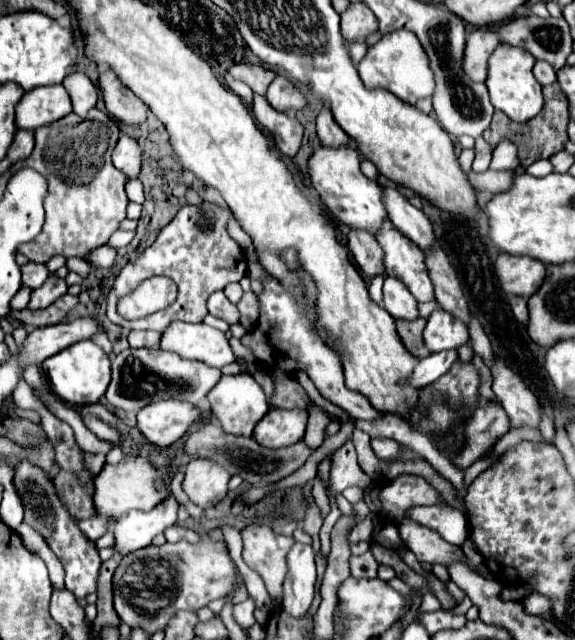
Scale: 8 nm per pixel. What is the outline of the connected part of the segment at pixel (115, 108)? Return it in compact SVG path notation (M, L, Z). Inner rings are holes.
M113 71L101 73L99 87L101 87L109 115L113 115L125 127L141 125L147 121L149 107L145 103L141 103L141 99L135 97L135 93L131 93Z

